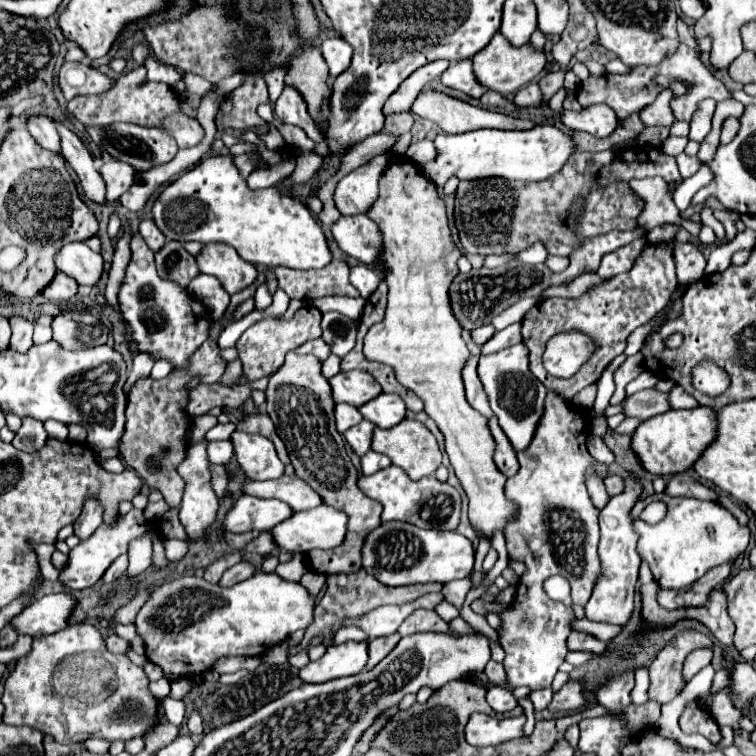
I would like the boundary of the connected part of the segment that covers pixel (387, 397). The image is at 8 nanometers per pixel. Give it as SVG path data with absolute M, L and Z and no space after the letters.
M378 394L358 410L368 422L376 424L378 428L392 428L406 416L406 406L398 394Z

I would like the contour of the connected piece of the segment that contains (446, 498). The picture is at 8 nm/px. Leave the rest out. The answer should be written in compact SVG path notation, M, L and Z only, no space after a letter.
M390 466L372 476L360 476L358 486L368 498L384 506L382 522L402 520L426 530L456 530L460 522L460 494L456 488L446 482L438 482L434 476L414 482L404 474L404 470Z

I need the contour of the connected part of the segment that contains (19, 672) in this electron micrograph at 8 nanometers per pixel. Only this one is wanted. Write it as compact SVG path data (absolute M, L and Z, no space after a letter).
M74 624L52 636L36 638L30 654L22 656L16 670L8 676L2 704L6 708L6 724L36 728L60 744L86 742L88 738L102 738L110 744L116 740L128 742L132 738L144 738L160 722L160 704L148 690L144 670L132 664L124 654L108 652L100 632L90 624Z

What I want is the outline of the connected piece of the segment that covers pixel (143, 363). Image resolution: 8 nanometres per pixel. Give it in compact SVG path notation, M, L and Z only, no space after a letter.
M138 354L138 356L134 358L134 368L132 368L132 372L130 372L130 376L128 376L126 384L124 384L124 392L128 394L130 388L132 388L140 378L146 378L146 376L150 374L152 366L154 366L154 360L152 360L148 354Z

